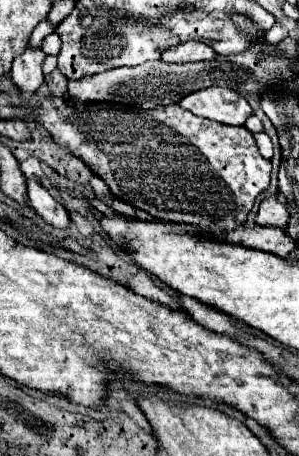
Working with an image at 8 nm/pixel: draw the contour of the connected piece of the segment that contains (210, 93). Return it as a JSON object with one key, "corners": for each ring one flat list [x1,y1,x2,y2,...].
{"corners":[[206,87,194,91,180,101,180,107,226,125,244,125,246,117,252,113,248,101,228,87]]}

